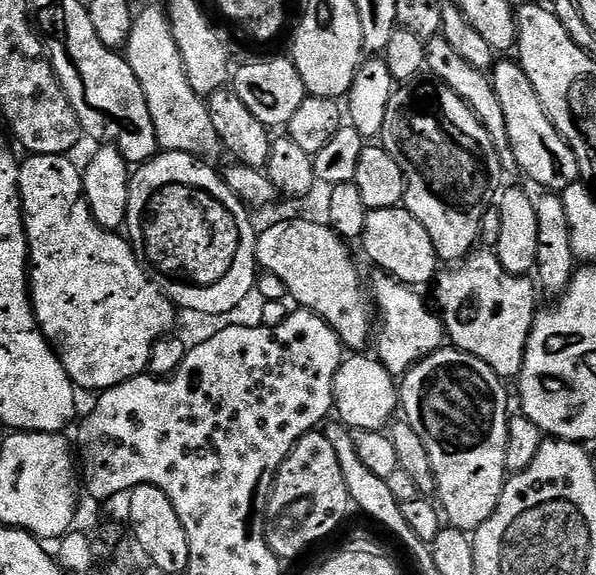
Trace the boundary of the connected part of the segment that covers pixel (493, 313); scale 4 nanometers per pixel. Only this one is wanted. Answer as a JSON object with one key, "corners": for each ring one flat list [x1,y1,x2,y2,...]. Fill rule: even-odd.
{"corners":[[474,251,464,261,446,269,449,270,446,273,444,270,436,278,435,286,437,285,436,308,439,310,448,340,464,353,475,355,483,363,487,363,487,367,491,367,491,371,495,371,498,377,520,378,527,339,531,335,533,321,539,312,538,286,528,276,516,277,507,272,503,263,499,263,496,252,493,251]]}

